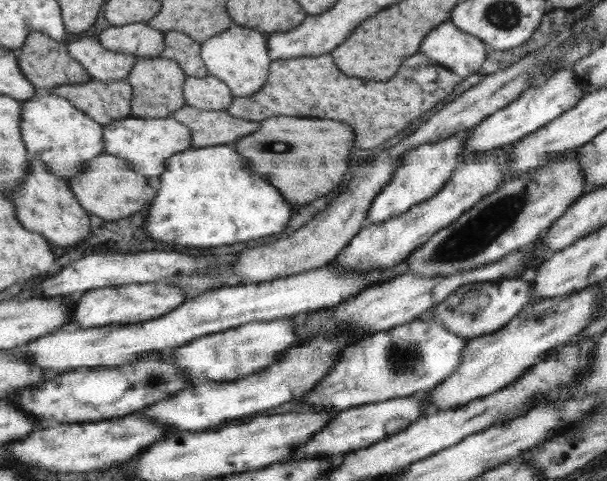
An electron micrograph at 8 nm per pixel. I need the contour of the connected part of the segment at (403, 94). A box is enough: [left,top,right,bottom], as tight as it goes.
[227,54,462,148]

